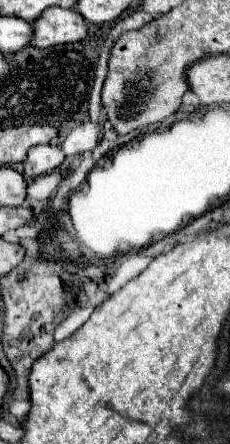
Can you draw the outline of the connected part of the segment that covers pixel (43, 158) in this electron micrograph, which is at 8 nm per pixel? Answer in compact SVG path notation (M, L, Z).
M57 144L33 146L25 160L25 176L37 178L41 174L49 174L63 164L63 158L65 158L65 154L63 154L61 146L57 146Z

